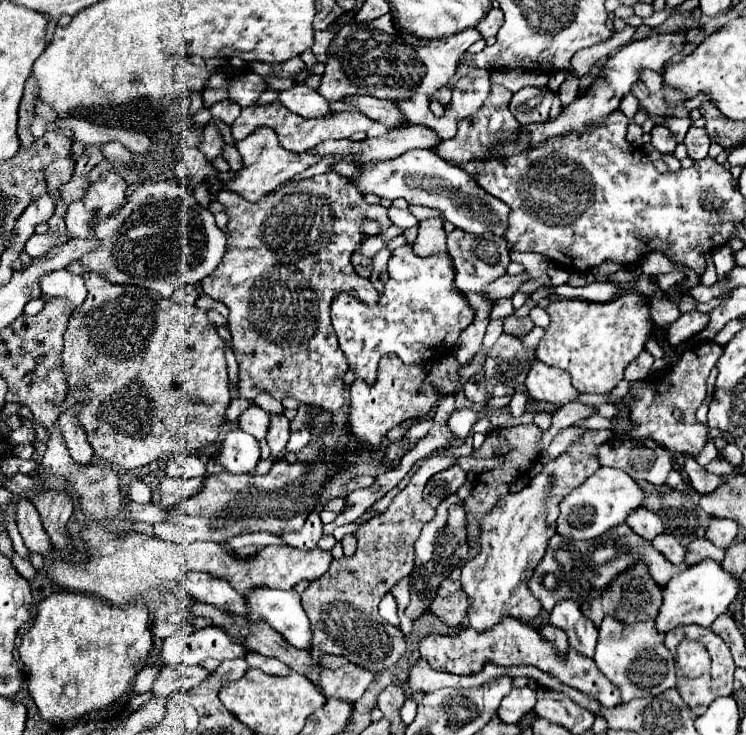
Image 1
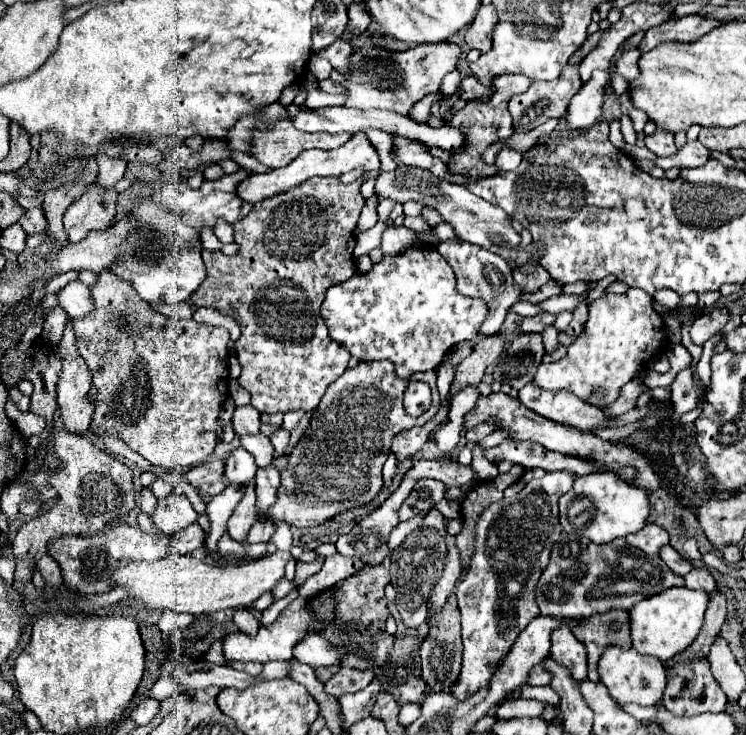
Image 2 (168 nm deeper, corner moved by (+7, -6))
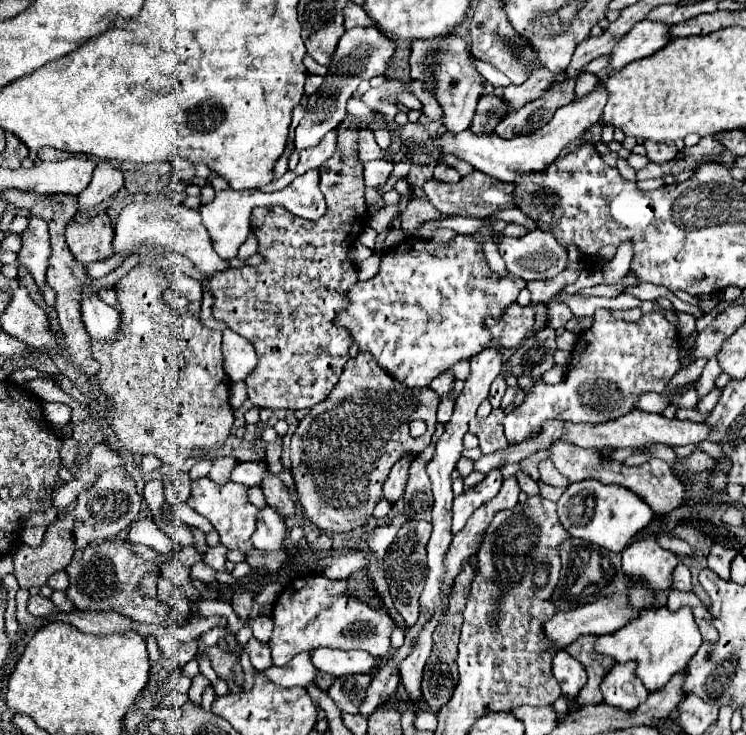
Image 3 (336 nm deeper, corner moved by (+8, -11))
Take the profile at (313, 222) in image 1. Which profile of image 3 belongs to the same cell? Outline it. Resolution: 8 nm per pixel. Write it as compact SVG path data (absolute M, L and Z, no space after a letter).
M337 131L337 151L319 167L319 173L319 188L327 201L323 217L309 221L285 211L285 207L257 207L251 215L251 231L259 239L259 253L265 257L263 265L227 269L209 277L209 287L215 295L215 319L225 321L231 331L245 337L259 357L255 371L245 379L249 401L255 407L315 407L337 385L343 365L349 361L349 345L353 343L353 337L345 327L335 325L335 317L337 311L345 309L349 287L357 283L357 267L347 251L357 241L367 219L363 167L359 163L359 131Z

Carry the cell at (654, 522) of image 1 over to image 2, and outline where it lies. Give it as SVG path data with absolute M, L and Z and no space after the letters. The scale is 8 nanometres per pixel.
M646 524L642 530L626 536L626 542L630 542L630 546L640 548L646 554L658 554L660 548L664 544L668 544L668 532L656 524Z

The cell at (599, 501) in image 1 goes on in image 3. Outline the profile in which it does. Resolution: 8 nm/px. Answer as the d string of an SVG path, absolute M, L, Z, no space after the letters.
M583 479L579 483L571 483L567 491L557 501L557 513L563 527L579 539L591 541L609 551L623 551L629 541L653 521L651 507L633 491L621 485L603 485L597 479Z

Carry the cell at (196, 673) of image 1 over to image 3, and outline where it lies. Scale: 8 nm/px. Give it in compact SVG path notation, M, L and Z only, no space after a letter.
M305 651L301 655L297 655L291 663L287 663L285 667L269 667L263 671L263 675L271 681L271 683L277 683L281 687L305 687L309 683L315 681L317 677L317 669L313 667L313 661L311 661L311 653Z

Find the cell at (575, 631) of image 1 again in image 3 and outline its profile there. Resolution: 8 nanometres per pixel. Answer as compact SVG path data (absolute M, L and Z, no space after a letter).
M559 649L553 659L553 675L567 697L575 697L587 683L585 667L581 667L581 663L577 663L565 649Z

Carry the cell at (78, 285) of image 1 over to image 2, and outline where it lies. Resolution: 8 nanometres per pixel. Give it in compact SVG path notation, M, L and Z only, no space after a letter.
M80 280L68 282L60 294L58 294L58 306L66 310L70 318L80 318L86 316L92 310L92 300L90 300L90 288L84 286Z

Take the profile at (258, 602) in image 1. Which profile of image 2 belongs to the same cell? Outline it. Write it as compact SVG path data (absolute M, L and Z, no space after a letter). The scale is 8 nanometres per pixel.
M308 634L294 646L294 658L312 668L340 664L340 654L320 634Z

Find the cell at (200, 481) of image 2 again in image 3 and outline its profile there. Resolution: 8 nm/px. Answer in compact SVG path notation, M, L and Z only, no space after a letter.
M219 457L219 459L215 459L209 477L211 477L217 485L227 483L227 481L229 481L229 475L231 475L231 471L233 471L233 467L237 465L237 461L239 461L239 459L235 459L235 457Z

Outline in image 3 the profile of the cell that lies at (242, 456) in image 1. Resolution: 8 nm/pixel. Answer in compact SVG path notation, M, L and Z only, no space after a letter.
M241 461L231 473L231 481L241 483L245 487L259 487L261 479L265 477L267 465L261 461Z

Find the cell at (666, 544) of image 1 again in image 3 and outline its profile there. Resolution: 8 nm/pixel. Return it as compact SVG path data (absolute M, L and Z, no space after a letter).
M679 563L673 571L673 587L679 589L679 591L689 591L691 589L691 573L683 563Z

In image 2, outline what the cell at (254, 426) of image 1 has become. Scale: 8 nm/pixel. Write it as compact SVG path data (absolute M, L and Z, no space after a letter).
M244 434L240 436L240 442L242 446L256 458L256 464L262 468L262 466L268 466L272 462L272 444L270 444L270 438L264 436L264 434Z

